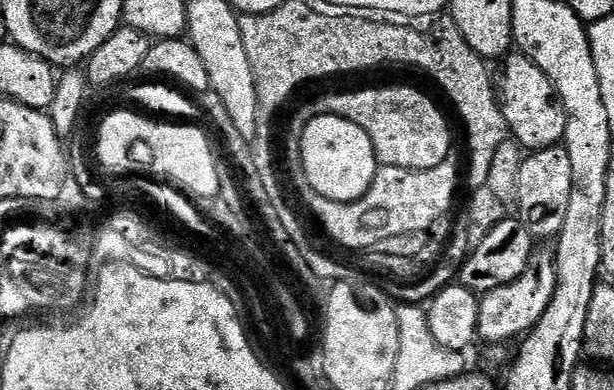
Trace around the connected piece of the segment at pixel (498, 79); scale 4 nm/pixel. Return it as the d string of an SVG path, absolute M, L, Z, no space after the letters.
M518 51L508 53L496 65L499 66L493 69L495 100L499 103L508 134L527 151L556 148L565 135L565 111L545 71Z

